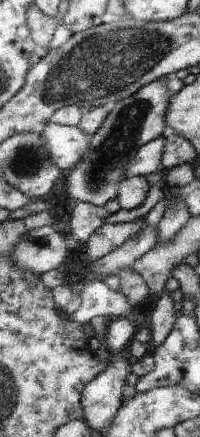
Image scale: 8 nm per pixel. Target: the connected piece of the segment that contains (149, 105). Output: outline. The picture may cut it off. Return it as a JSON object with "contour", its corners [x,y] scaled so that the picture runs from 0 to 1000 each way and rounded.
{"contour":[[[845,176],[785,181],[710,199],[655,222],[615,224],[555,243],[515,286],[460,316],[440,350],[355,391],[330,394],[340,469],[435,462],[520,474],[535,460],[590,455],[590,423],[635,407],[630,382],[675,366],[675,352],[720,332],[830,309],[830,272],[875,213],[845,204]]]}

